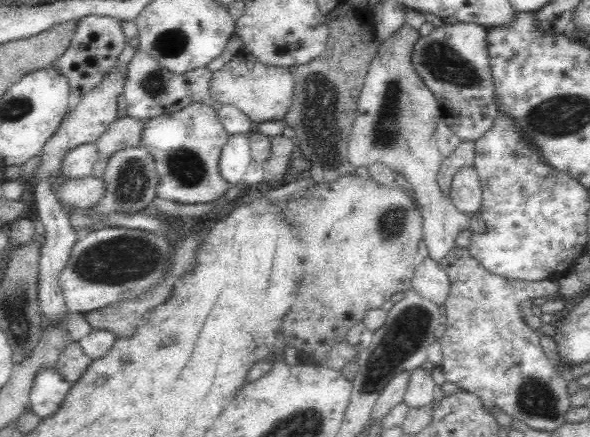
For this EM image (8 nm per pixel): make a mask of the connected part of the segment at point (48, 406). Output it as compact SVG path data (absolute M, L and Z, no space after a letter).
M43 367L35 373L30 390L31 412L40 418L47 417L59 409L63 397L67 396L70 384L63 379L56 367Z

